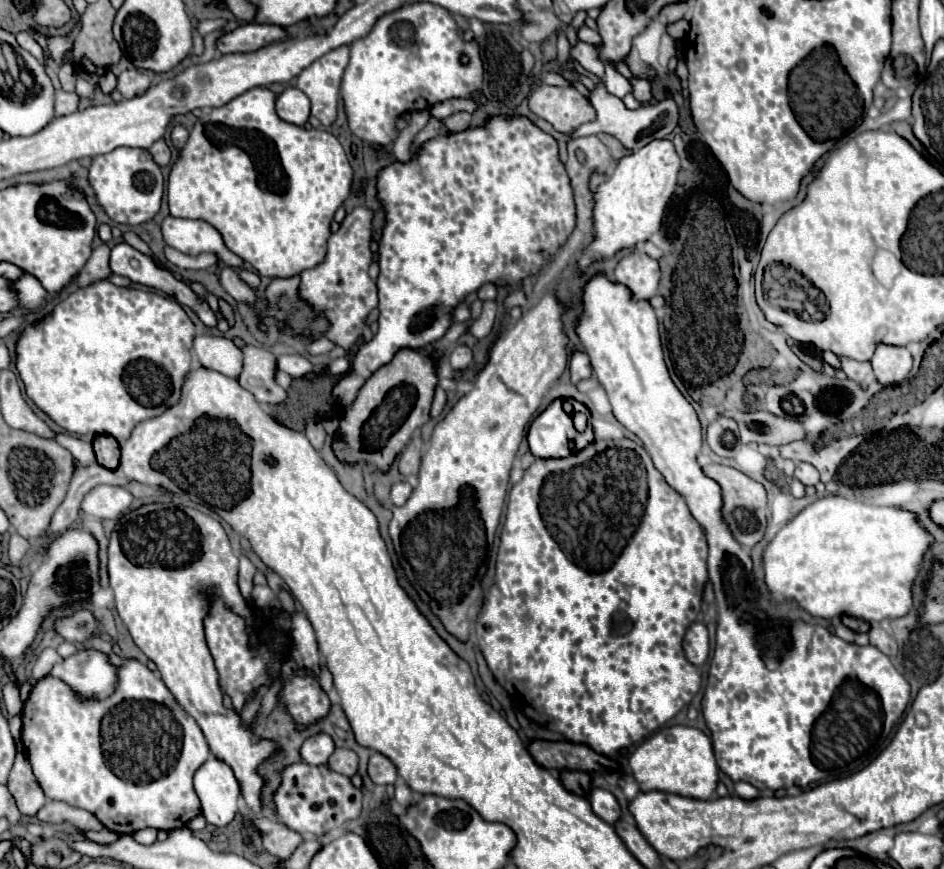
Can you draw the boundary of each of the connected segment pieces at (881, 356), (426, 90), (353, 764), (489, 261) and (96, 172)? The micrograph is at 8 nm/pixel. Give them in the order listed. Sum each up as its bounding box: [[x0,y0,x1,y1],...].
[[870,344,912,386],[340,2,484,144],[328,748,358,776],[334,116,576,406],[90,148,164,224]]

